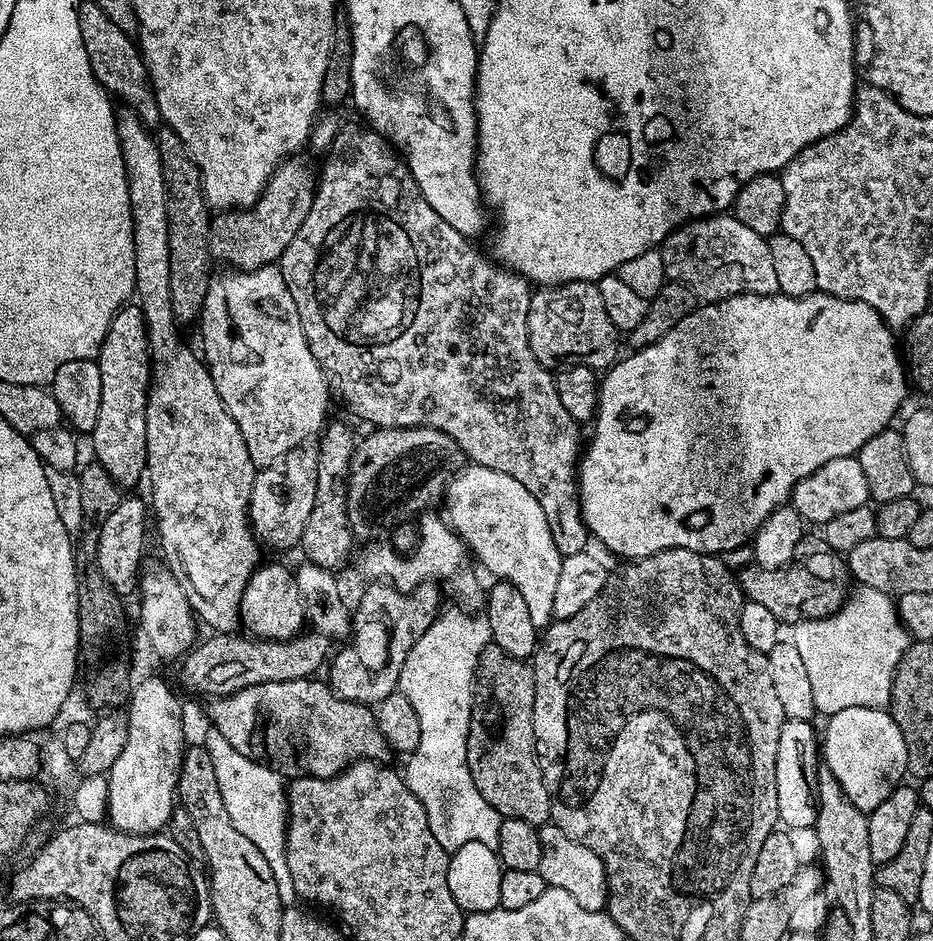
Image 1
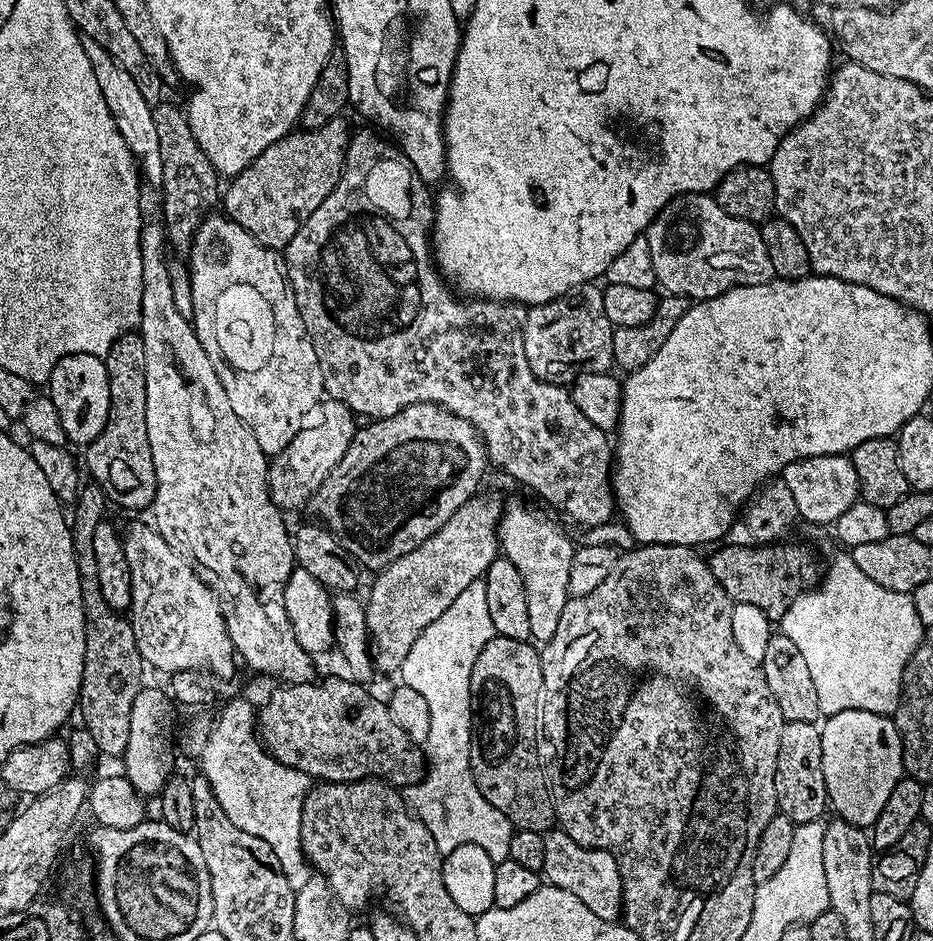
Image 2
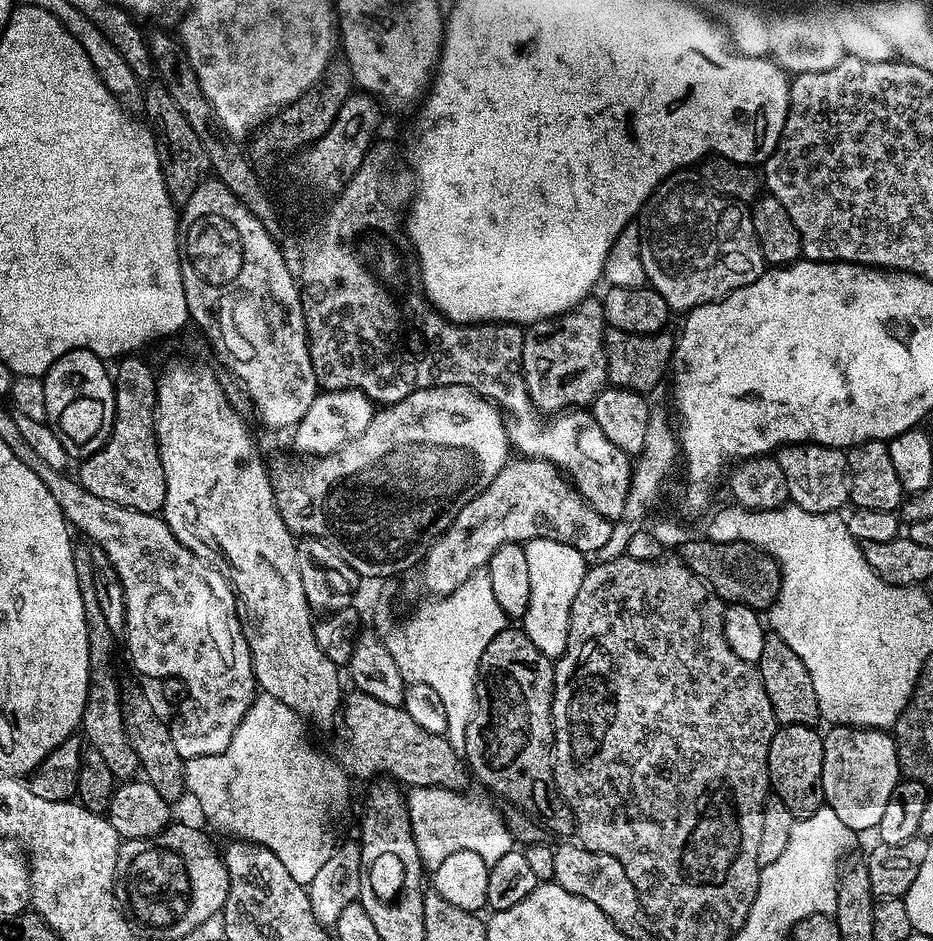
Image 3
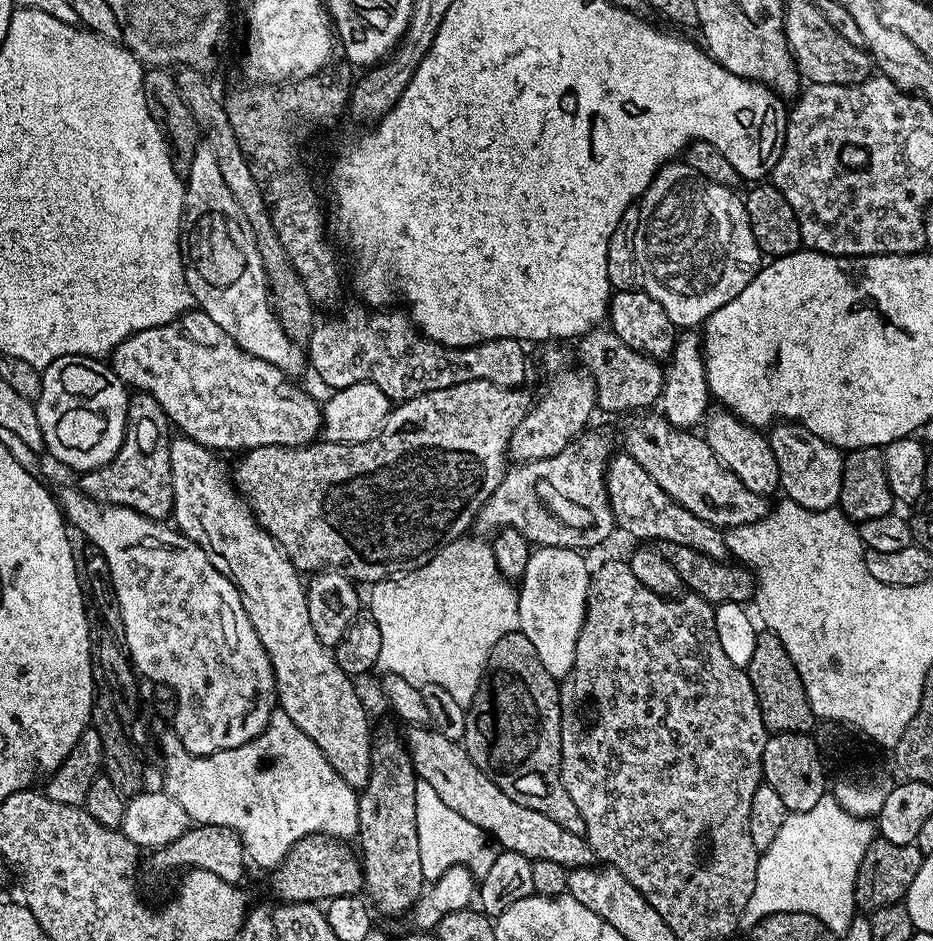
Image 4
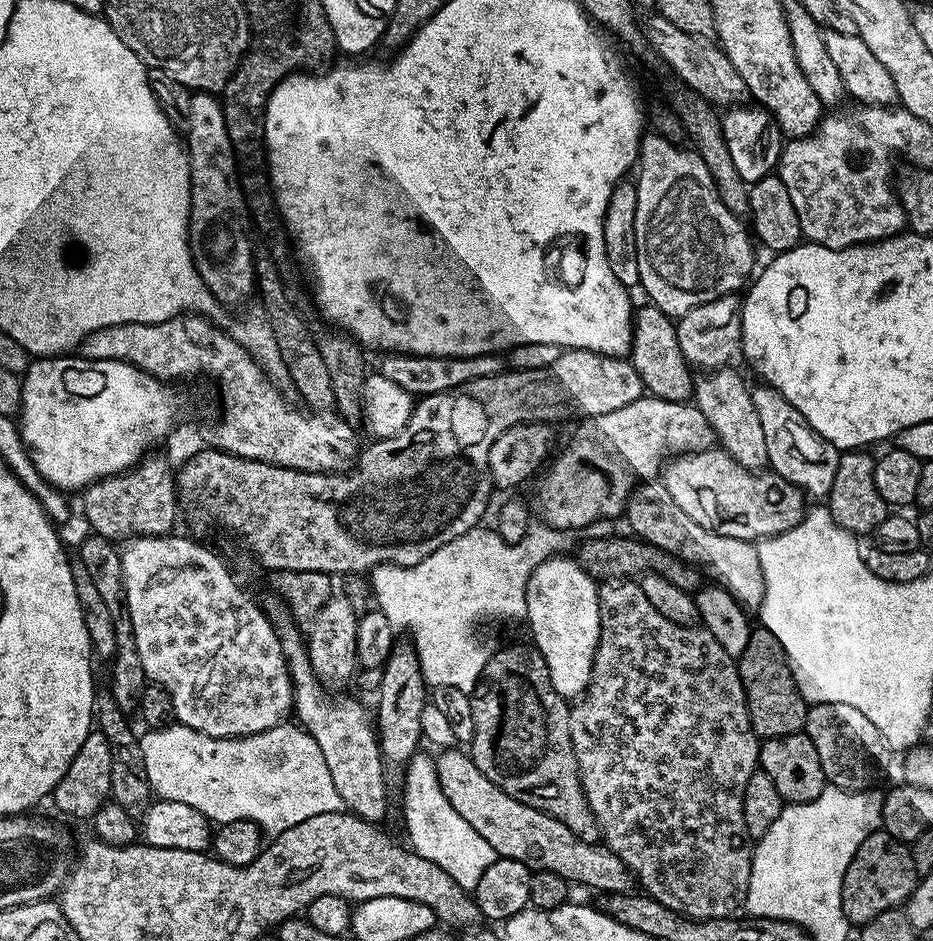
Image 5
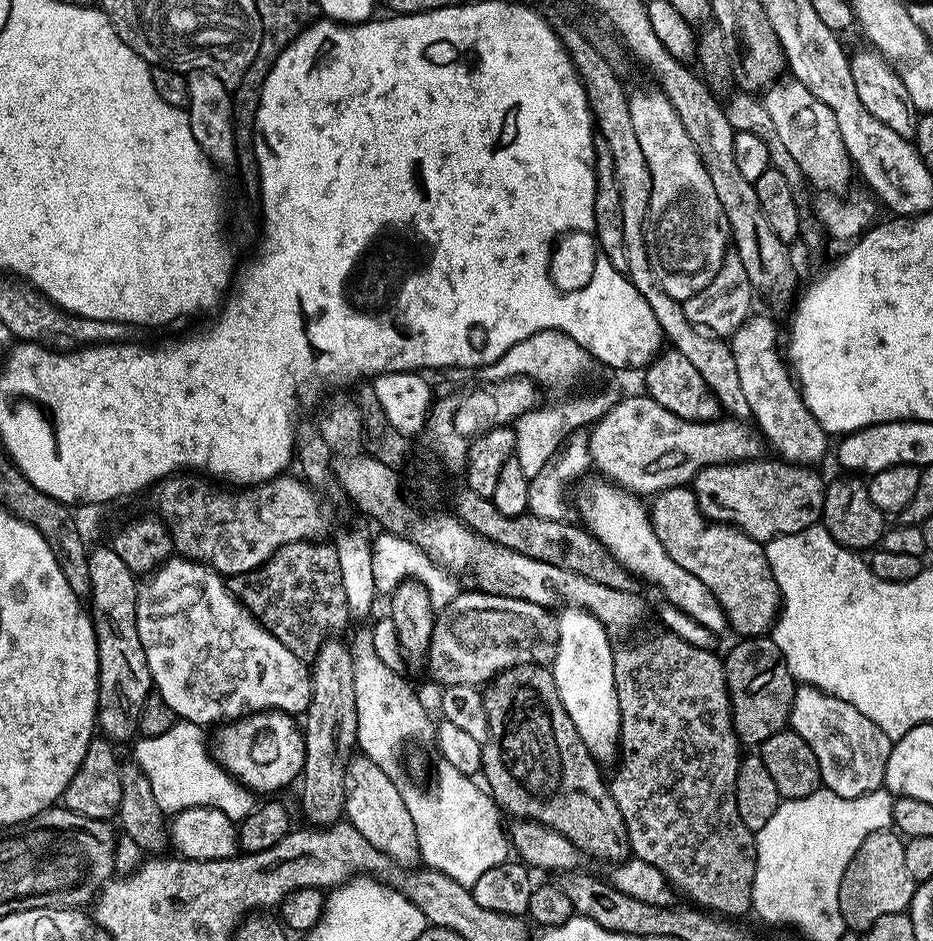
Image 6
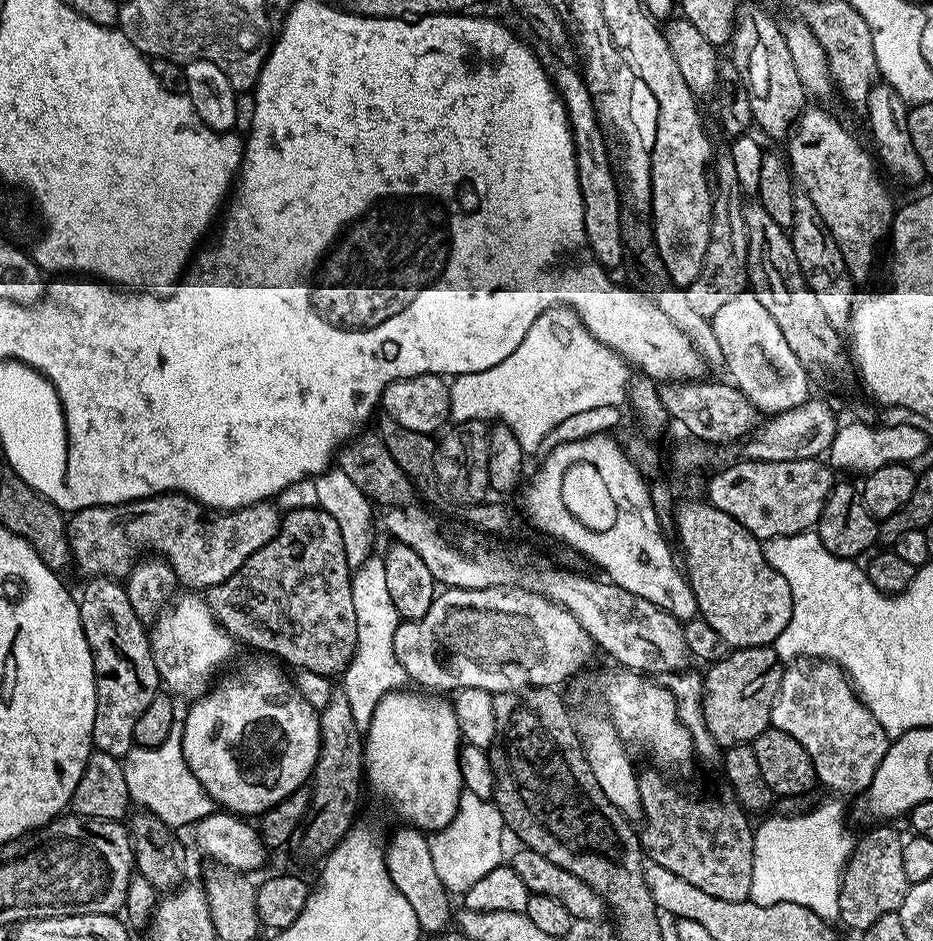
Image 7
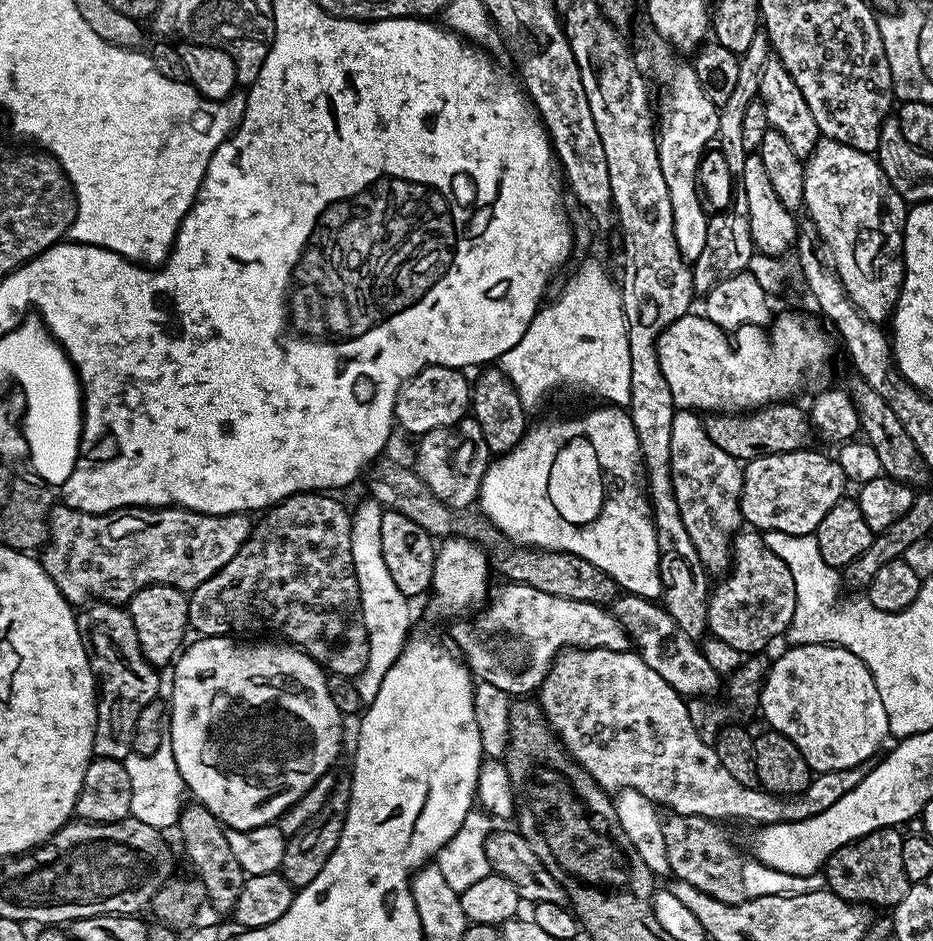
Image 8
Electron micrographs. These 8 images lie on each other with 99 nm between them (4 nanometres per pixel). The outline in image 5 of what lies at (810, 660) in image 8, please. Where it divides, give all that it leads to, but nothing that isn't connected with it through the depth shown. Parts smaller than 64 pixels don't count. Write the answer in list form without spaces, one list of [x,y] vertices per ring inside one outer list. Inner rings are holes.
[[[814,704],[809,707],[808,720],[804,724],[804,732],[814,742],[814,750],[818,750],[818,758],[822,762],[825,781],[833,788],[845,788],[848,792],[863,792],[871,789],[872,784],[884,772],[888,759],[894,756],[888,747],[886,738],[882,738],[882,730],[854,710],[854,706],[845,704]]]

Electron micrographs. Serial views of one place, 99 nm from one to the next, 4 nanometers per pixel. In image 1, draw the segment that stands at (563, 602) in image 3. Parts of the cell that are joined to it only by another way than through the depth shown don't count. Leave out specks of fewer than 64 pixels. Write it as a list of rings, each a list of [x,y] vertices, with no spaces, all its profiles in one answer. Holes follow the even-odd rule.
[[[469,463],[467,466],[461,467],[448,482],[446,489],[446,501],[448,500],[448,512],[446,511],[446,519],[452,525],[457,536],[464,541],[465,545],[470,549],[471,555],[480,559],[480,564],[488,572],[493,572],[493,577],[501,580],[508,580],[518,588],[522,598],[526,601],[526,606],[530,613],[530,619],[533,620],[534,626],[538,630],[543,630],[553,623],[553,597],[554,590],[557,587],[558,572],[562,567],[562,557],[558,546],[554,546],[554,538],[550,534],[550,524],[546,522],[546,510],[542,510],[542,506],[538,506],[538,498],[534,498],[534,494],[530,494],[530,490],[526,490],[526,486],[522,486],[522,482],[517,482],[515,478],[510,478],[510,474],[502,474],[498,470],[490,470],[481,464]]]

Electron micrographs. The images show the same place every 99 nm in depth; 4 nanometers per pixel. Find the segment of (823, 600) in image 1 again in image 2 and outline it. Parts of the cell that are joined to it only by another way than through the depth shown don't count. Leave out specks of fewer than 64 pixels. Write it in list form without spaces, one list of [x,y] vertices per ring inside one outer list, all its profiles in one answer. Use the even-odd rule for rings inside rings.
[[[773,542],[759,546],[725,543],[720,546],[725,548],[717,547],[717,552],[707,557],[708,566],[733,604],[755,606],[766,614],[768,620],[779,622],[794,598],[803,592],[811,592],[822,579],[822,568],[816,565],[815,554],[804,544],[788,543]]]

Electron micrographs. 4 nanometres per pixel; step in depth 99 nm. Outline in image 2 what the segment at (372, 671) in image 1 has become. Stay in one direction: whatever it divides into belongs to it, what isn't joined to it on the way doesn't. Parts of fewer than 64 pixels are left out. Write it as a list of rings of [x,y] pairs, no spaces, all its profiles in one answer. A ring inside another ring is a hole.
[[[483,494],[466,501],[454,514],[450,514],[448,521],[433,536],[426,538],[422,546],[410,550],[402,558],[398,558],[390,566],[379,569],[375,573],[376,581],[368,592],[368,600],[364,604],[366,626],[370,651],[377,669],[384,672],[399,673],[400,667],[406,659],[406,654],[414,645],[415,639],[436,618],[446,613],[450,604],[458,598],[462,590],[466,589],[475,580],[483,577],[484,571],[494,562],[498,555],[498,529],[502,506],[494,500],[487,500]]]

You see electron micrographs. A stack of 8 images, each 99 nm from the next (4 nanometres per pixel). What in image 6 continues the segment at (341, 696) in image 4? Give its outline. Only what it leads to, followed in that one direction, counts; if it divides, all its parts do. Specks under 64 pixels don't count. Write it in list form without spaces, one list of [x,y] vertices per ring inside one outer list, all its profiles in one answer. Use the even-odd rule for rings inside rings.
[[[361,754],[353,755],[344,769],[344,816],[347,823],[352,824],[366,842],[370,842],[370,846],[386,854],[397,866],[421,863],[418,830],[414,830],[414,818],[410,818],[410,810],[406,810],[402,794],[398,794],[394,782],[380,766]]]

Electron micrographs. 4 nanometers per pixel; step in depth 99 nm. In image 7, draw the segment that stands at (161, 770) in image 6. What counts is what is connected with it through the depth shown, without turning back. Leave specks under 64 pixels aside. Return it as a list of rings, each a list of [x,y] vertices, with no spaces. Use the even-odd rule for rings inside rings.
[[[183,727],[170,730],[166,742],[153,748],[134,746],[122,757],[126,774],[128,799],[137,809],[152,812],[162,822],[175,830],[195,825],[197,820],[206,818],[214,811],[214,801],[210,793],[198,782],[190,770],[182,750]]]

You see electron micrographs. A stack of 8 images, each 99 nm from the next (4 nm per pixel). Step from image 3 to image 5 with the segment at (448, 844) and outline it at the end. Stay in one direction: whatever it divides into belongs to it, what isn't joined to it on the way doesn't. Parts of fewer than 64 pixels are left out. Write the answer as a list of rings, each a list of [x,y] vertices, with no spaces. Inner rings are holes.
[[[420,752],[415,754],[403,769],[402,775],[404,824],[408,827],[407,843],[411,851],[446,870],[446,874],[450,874],[450,878],[454,878],[458,886],[466,890],[475,890],[478,878],[482,878],[482,874],[486,874],[486,870],[498,859],[490,842],[486,842],[486,838],[482,838],[482,834],[478,834],[478,830],[474,830],[474,826],[470,826],[470,822],[466,822],[466,818],[462,818],[458,810],[454,810],[454,806],[450,806],[446,794],[440,789],[431,755],[423,756]]]

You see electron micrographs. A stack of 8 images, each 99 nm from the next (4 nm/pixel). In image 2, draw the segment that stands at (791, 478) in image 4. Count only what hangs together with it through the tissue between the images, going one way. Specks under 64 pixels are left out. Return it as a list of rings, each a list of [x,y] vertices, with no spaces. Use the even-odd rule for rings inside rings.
[[[844,454],[815,456],[790,462],[784,468],[782,479],[790,489],[794,506],[798,506],[799,519],[803,523],[805,520],[808,524],[835,525],[838,517],[846,510],[850,510],[850,506],[856,503],[860,494],[858,474],[854,474],[851,459]]]

